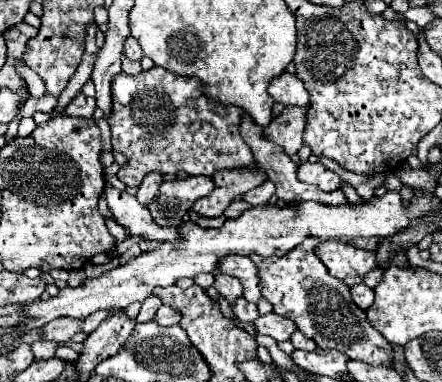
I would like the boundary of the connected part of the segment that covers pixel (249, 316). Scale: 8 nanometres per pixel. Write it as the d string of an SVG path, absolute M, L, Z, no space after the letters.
M239 297L237 301L235 301L235 307L233 307L233 313L235 313L235 317L239 319L239 321L249 321L249 323L253 323L257 317L259 317L259 311L257 311L257 305L253 305L253 303L249 303L245 297Z

